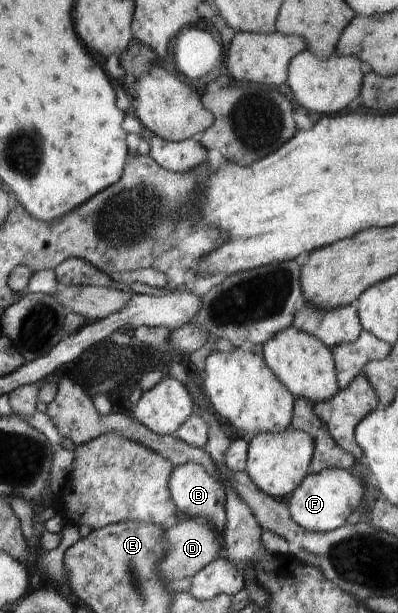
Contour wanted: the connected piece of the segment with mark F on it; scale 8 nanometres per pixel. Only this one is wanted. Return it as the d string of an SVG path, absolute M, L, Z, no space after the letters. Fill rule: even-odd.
M323 469L318 473L309 473L292 493L287 506L292 519L302 529L312 532L326 533L334 531L346 524L350 513L360 509L360 497L364 486L360 475L346 469Z

